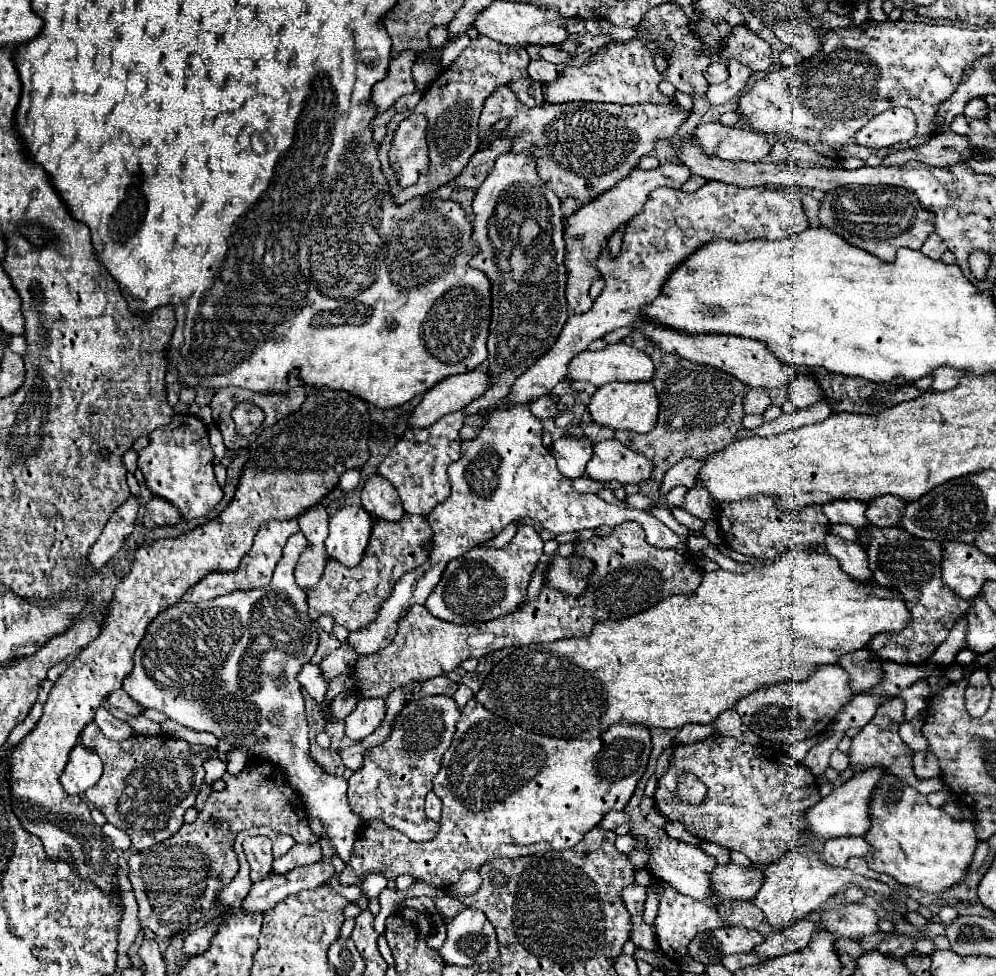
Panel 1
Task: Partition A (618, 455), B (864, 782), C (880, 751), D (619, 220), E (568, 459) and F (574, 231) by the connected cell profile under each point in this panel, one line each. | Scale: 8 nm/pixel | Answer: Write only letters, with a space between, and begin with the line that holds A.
A
B
C
D F
E

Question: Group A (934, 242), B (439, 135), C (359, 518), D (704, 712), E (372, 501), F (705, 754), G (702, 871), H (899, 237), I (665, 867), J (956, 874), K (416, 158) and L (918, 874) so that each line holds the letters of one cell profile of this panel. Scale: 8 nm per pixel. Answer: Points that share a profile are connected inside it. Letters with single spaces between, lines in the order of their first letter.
A
B
C
D
E
F
G I
H
J L
K

